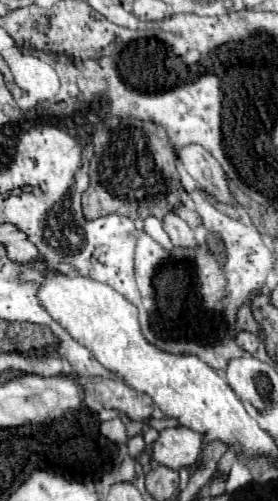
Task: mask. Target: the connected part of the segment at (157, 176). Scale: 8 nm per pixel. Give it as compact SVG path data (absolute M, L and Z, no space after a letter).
M122 120L116 130L110 132L108 142L102 150L90 160L90 186L82 194L82 212L86 220L102 218L106 214L122 214L128 218L164 218L168 212L176 212L182 204L182 184L180 174L176 176L176 156L174 148L166 136L166 130L154 122L142 120Z

